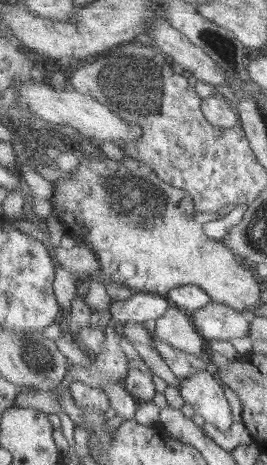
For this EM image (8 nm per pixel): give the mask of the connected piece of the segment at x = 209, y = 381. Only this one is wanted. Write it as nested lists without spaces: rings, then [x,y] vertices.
[[[213,370],[199,371],[182,383],[184,402],[219,431],[228,432],[233,425],[233,413],[218,375]]]

